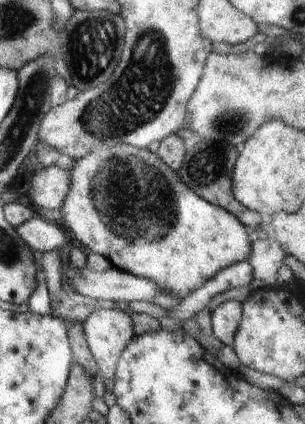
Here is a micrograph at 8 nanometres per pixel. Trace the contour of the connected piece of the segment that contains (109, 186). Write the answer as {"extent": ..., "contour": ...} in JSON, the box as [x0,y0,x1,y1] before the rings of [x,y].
{"extent":[61,145,250,300],"contour":[[[114,145],[114,147],[102,149],[102,151],[94,150],[91,154],[80,158],[71,170],[71,191],[67,195],[66,202],[63,203],[61,209],[62,213],[64,213],[64,225],[70,229],[72,235],[86,249],[90,249],[95,254],[105,257],[112,267],[120,268],[122,271],[136,277],[152,280],[162,292],[168,292],[179,300],[184,299],[194,290],[199,290],[202,286],[206,286],[208,282],[211,282],[212,278],[215,278],[216,274],[219,274],[219,271],[226,270],[233,263],[247,260],[250,257],[250,241],[248,241],[248,235],[246,235],[246,229],[244,229],[245,225],[240,223],[240,220],[236,219],[236,216],[232,215],[228,210],[218,207],[216,204],[208,203],[203,197],[196,195],[192,189],[188,189],[180,181],[180,177],[168,165],[164,165],[158,159],[158,155],[150,153],[148,149],[136,149],[136,147],[130,147],[130,145]]]}

